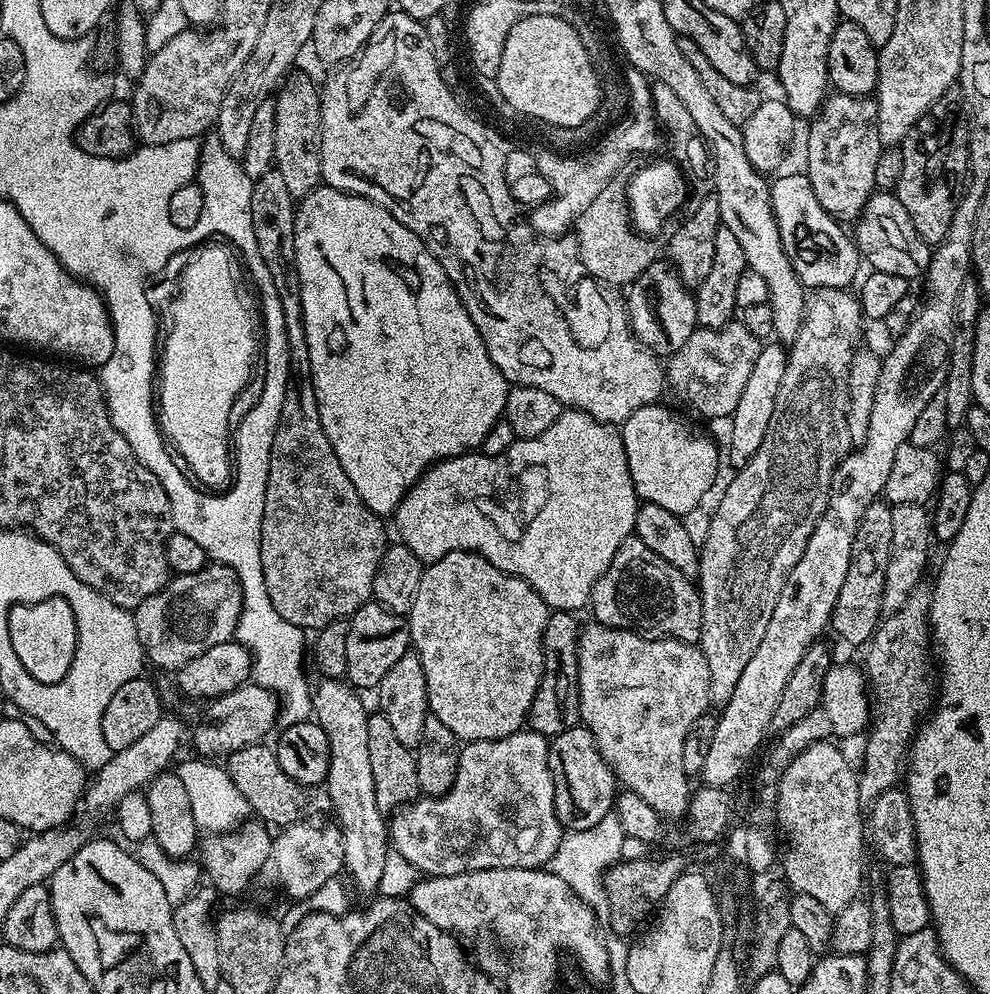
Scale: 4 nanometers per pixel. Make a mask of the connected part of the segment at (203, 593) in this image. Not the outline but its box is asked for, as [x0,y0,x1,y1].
[136,562,244,670]

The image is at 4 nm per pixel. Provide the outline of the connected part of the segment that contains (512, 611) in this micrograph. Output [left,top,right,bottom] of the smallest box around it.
[406,552,549,742]

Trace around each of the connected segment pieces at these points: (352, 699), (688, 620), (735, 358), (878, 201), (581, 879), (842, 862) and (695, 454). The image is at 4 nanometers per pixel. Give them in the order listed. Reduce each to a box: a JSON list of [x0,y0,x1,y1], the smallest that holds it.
[[311,679,390,893],[590,534,702,644],[666,322,762,420],[854,190,933,281],[548,812,624,922],[774,739,866,914],[620,404,718,517]]

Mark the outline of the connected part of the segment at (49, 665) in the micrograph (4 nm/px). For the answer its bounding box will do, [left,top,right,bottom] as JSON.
[7,596,77,684]

